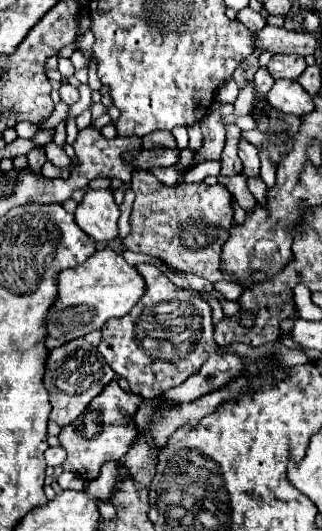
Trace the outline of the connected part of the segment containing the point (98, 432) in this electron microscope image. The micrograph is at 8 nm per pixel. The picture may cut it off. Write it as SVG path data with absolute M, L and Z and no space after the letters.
M114 379L98 397L94 397L82 417L64 427L58 435L60 445L68 453L62 465L64 471L72 471L86 481L94 481L106 461L122 459L126 455L126 449L130 449L134 437L138 435L134 429L134 409L138 409L138 405L142 405L142 397L122 391L118 387L118 379Z

